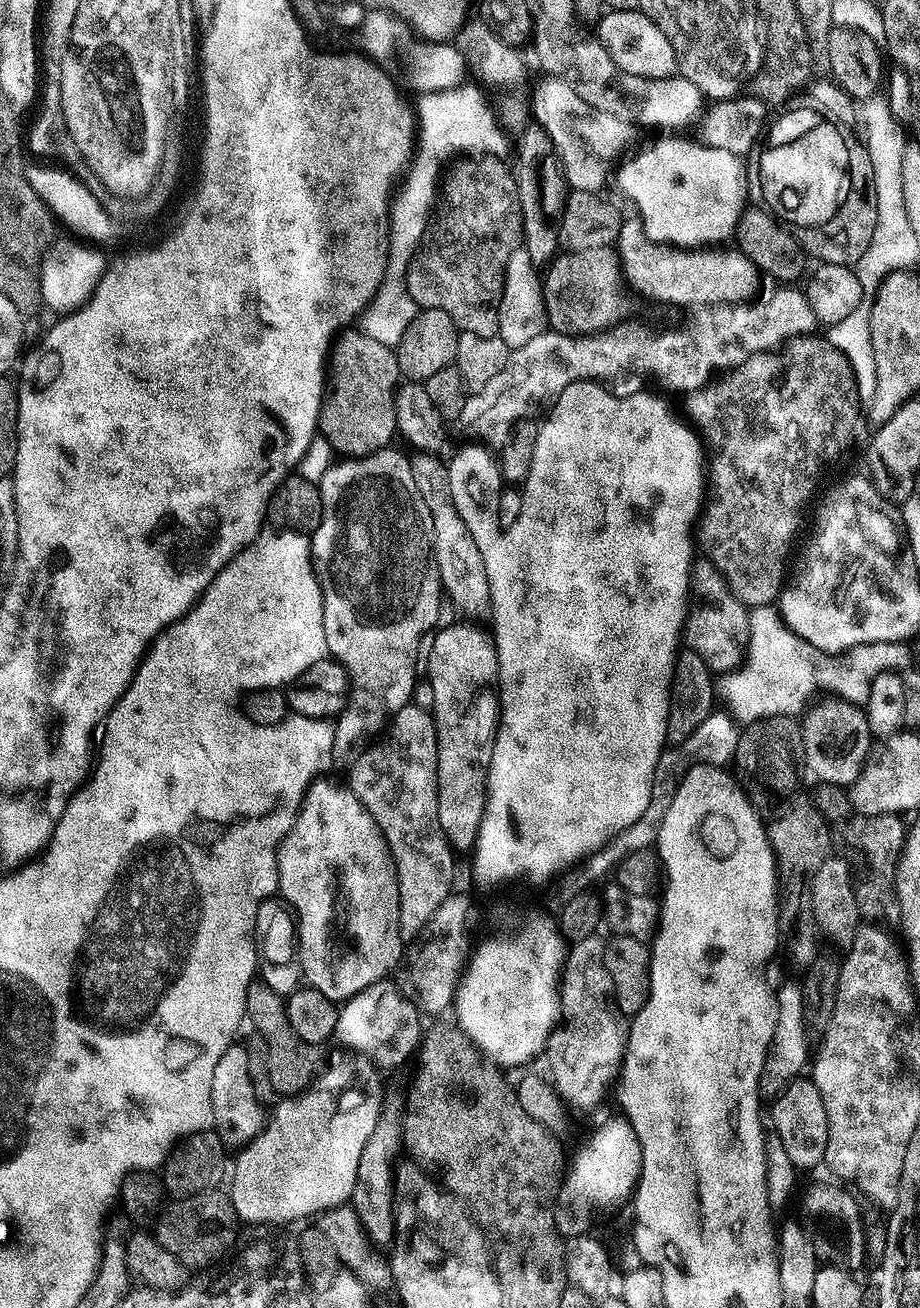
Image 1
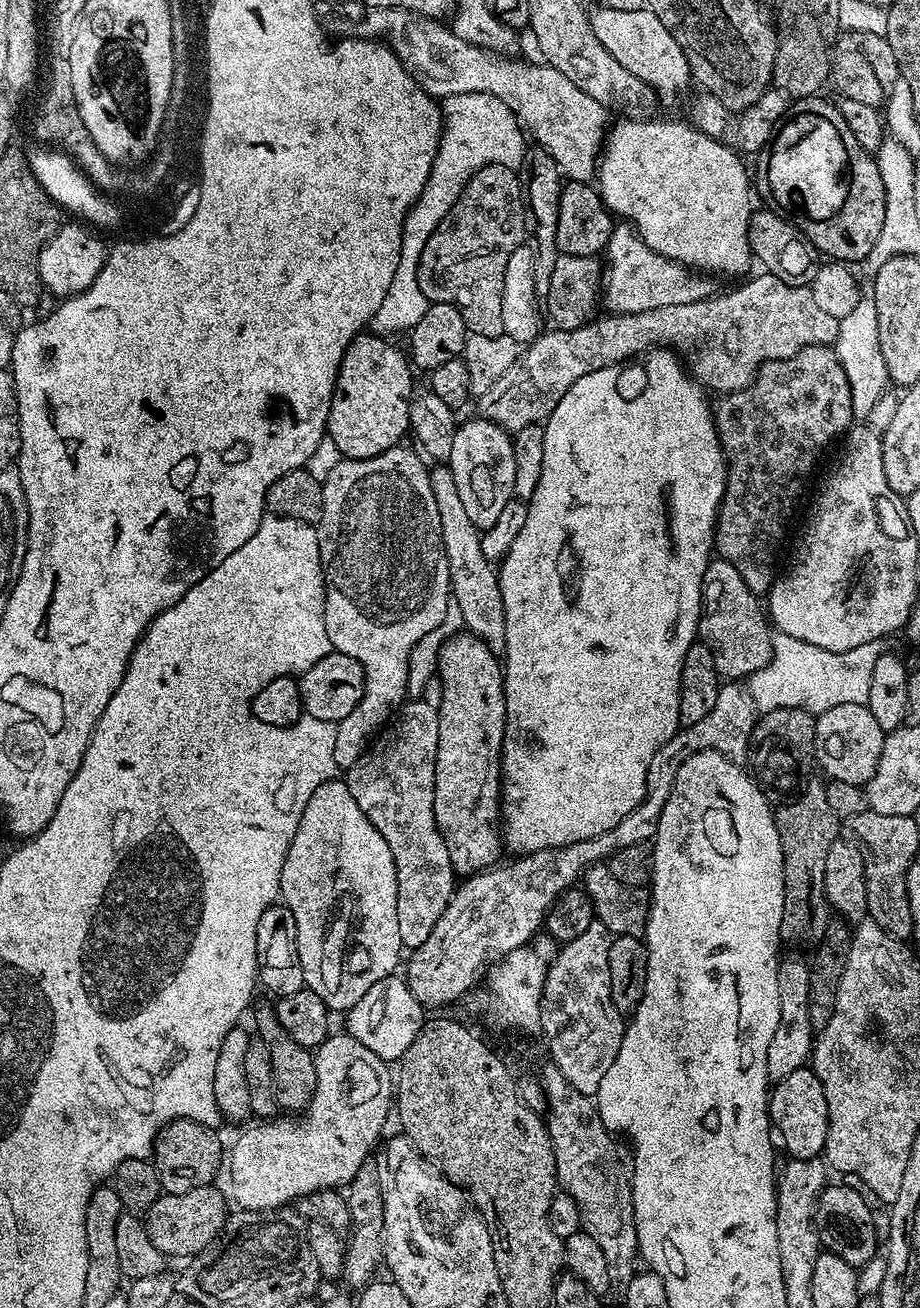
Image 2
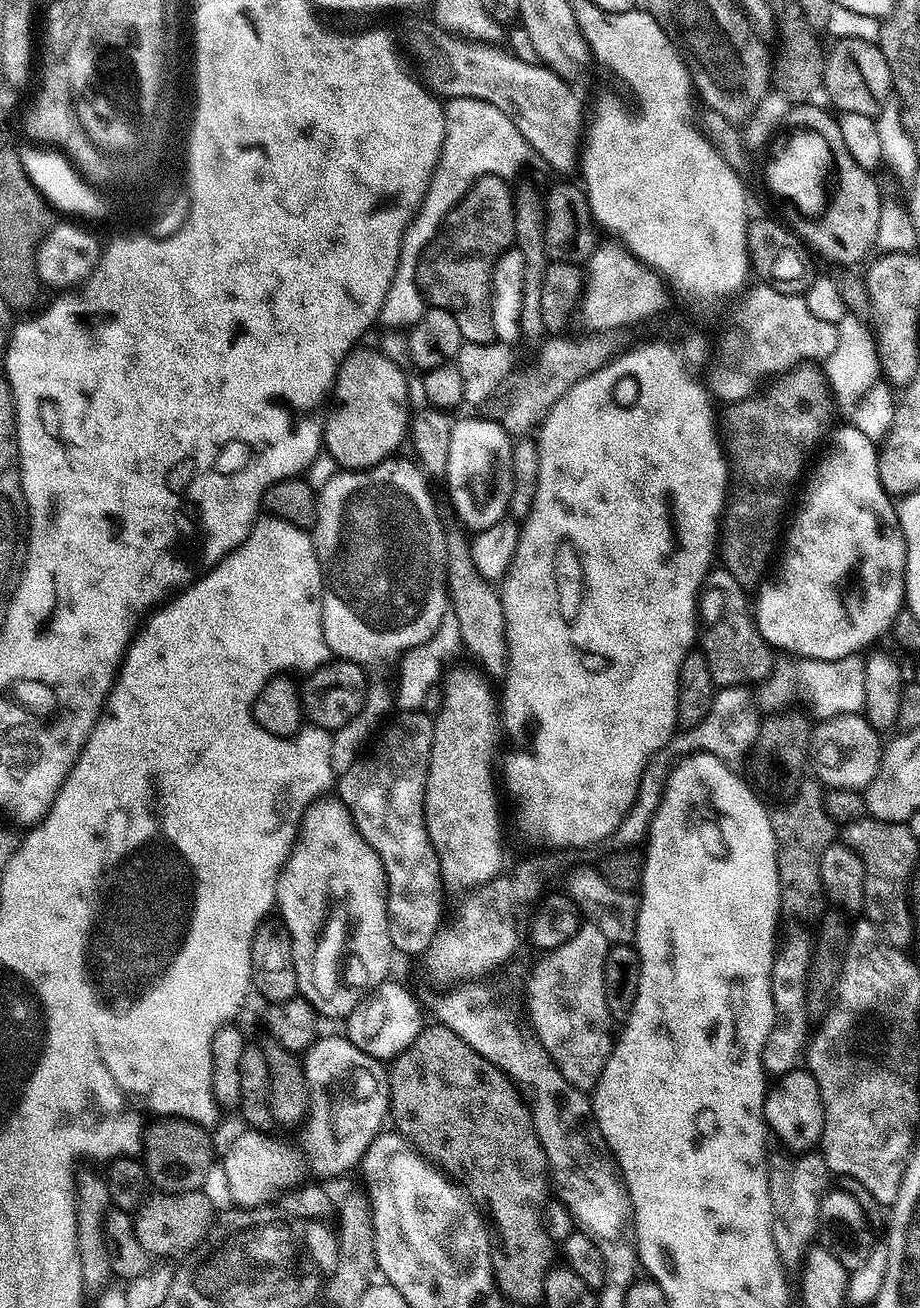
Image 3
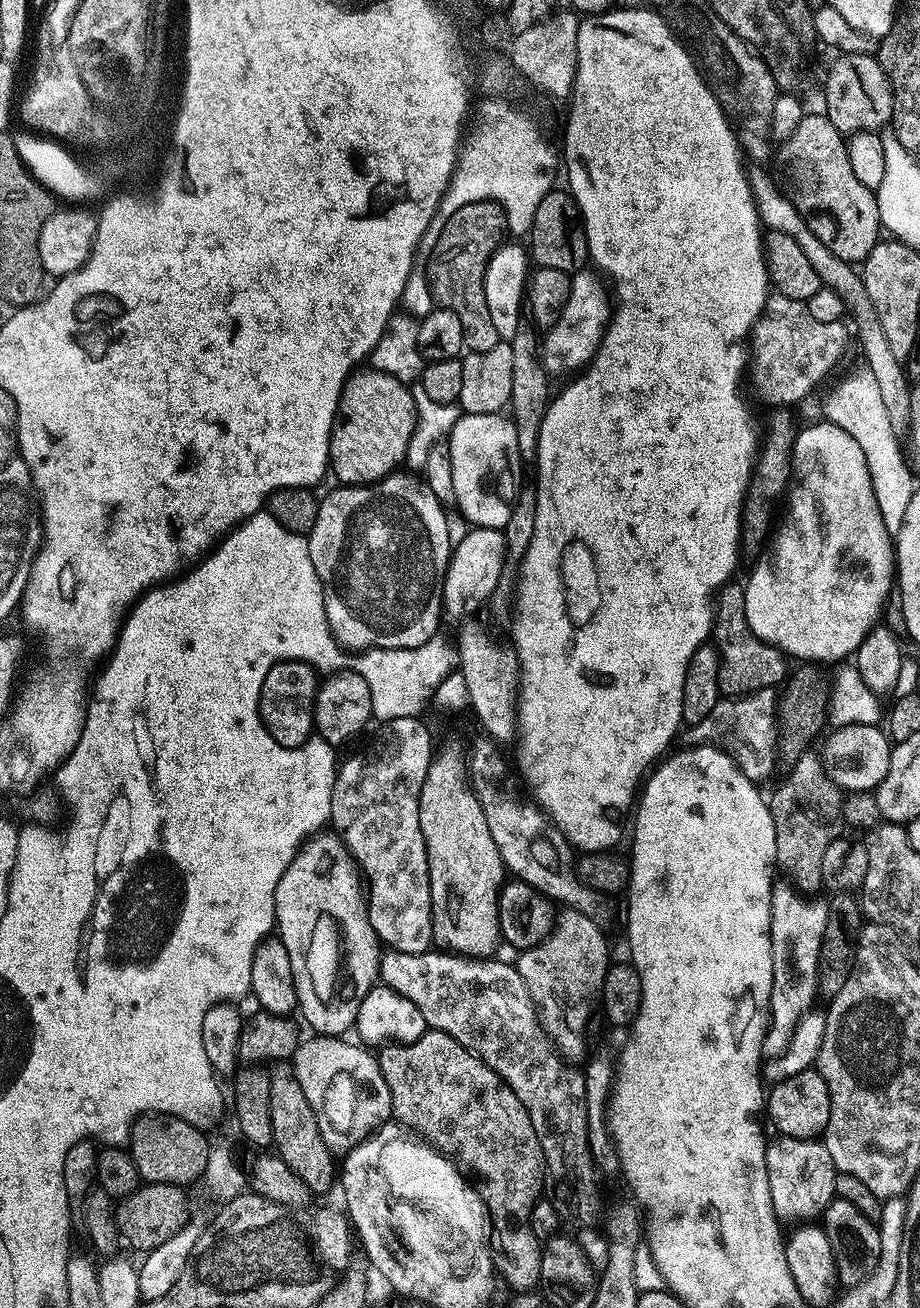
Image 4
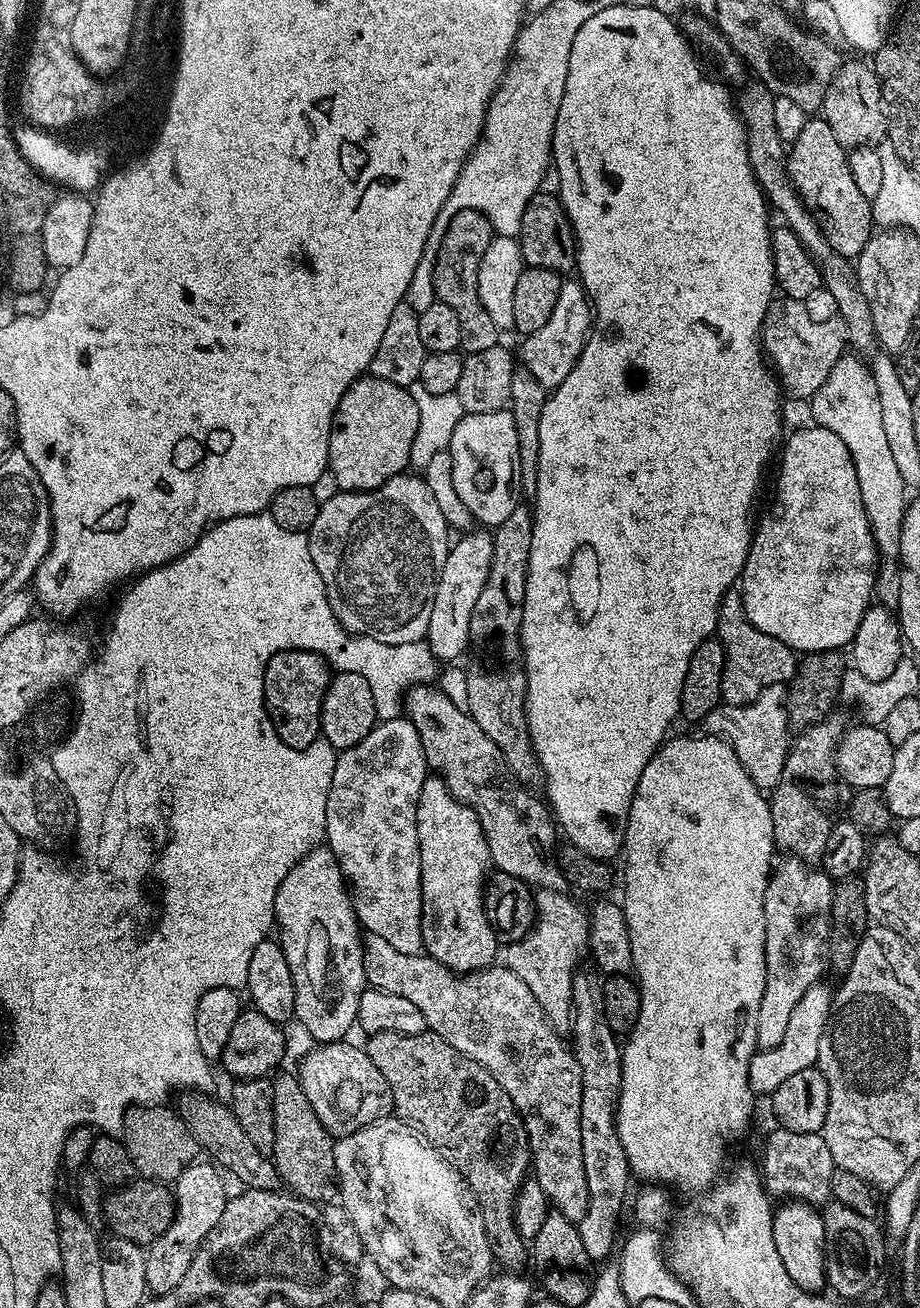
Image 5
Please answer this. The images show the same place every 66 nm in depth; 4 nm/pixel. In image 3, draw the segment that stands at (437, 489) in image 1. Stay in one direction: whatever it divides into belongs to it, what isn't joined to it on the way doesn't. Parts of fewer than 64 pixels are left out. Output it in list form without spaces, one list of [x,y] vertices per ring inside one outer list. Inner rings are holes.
[[[467,547],[451,549],[448,558],[448,598],[450,608],[458,614],[467,655],[472,655],[489,677],[500,675],[503,677],[509,671],[509,660],[506,618],[500,594],[495,583],[485,580],[479,574]]]

